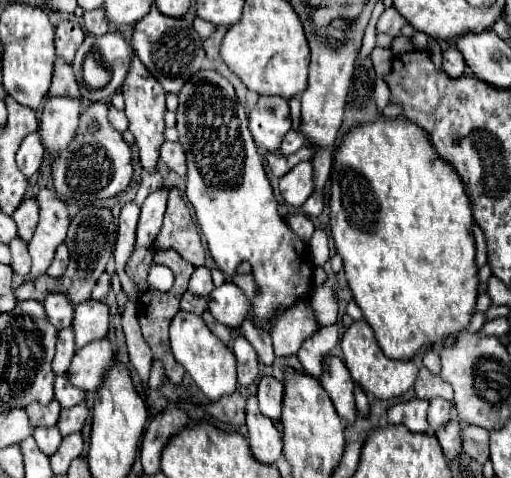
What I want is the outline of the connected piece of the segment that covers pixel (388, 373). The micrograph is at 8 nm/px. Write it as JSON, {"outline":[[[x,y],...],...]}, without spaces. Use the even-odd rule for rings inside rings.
{"outline":[[[360,319],[360,321],[354,321],[342,335],[342,351],[344,351],[344,361],[350,369],[350,375],[352,379],[366,391],[366,393],[372,393],[374,397],[378,399],[390,399],[390,397],[396,397],[396,395],[402,395],[406,393],[416,377],[418,377],[418,363],[414,359],[406,359],[406,361],[394,361],[394,359],[388,359],[382,349],[378,347],[376,339],[374,339],[374,333],[370,329],[370,325]]]}

